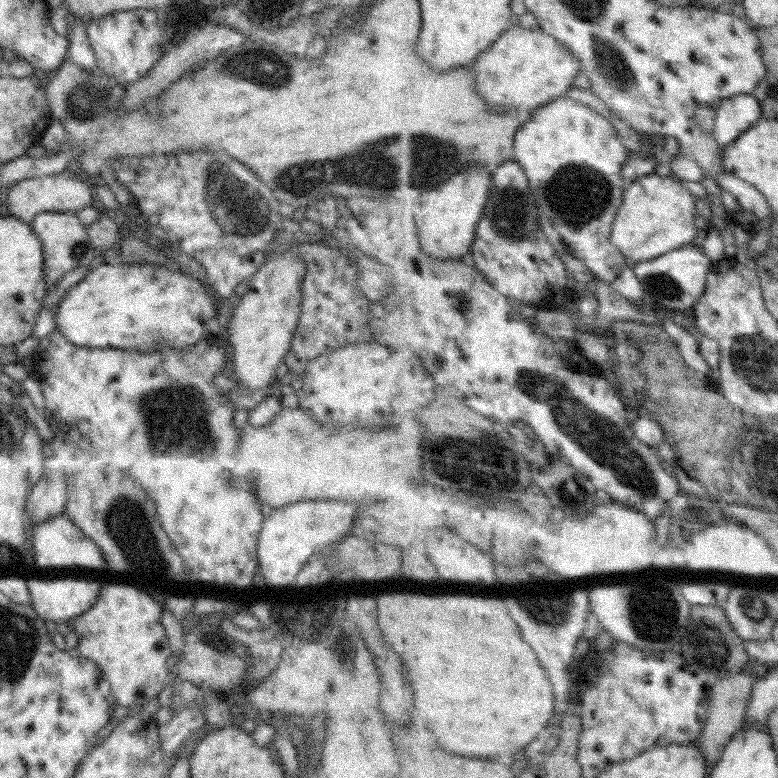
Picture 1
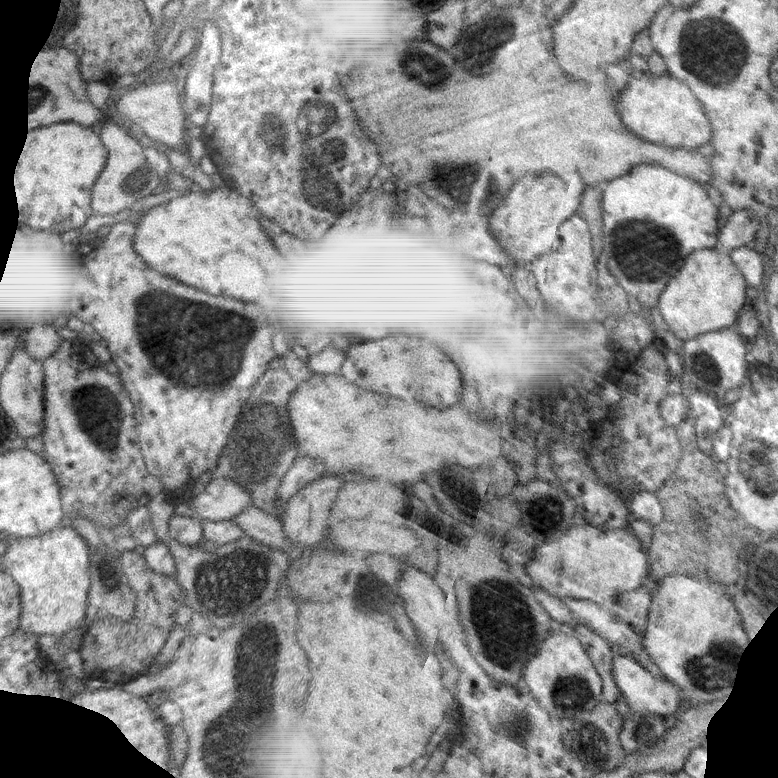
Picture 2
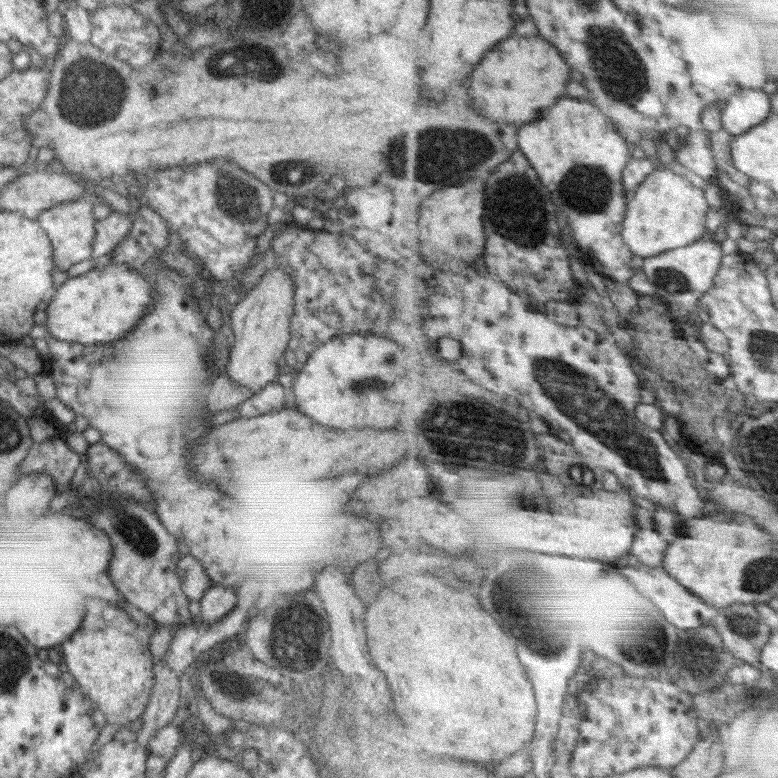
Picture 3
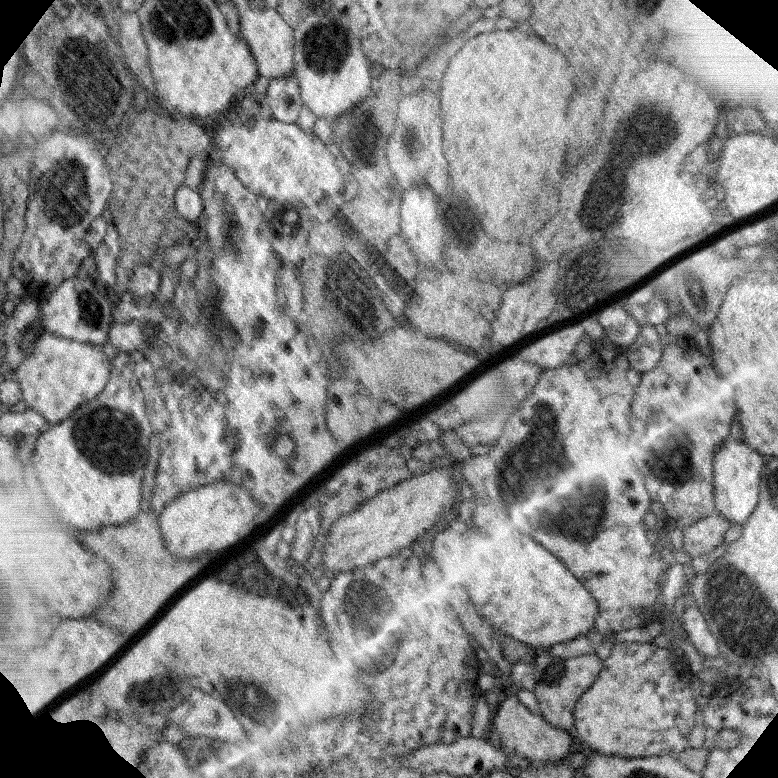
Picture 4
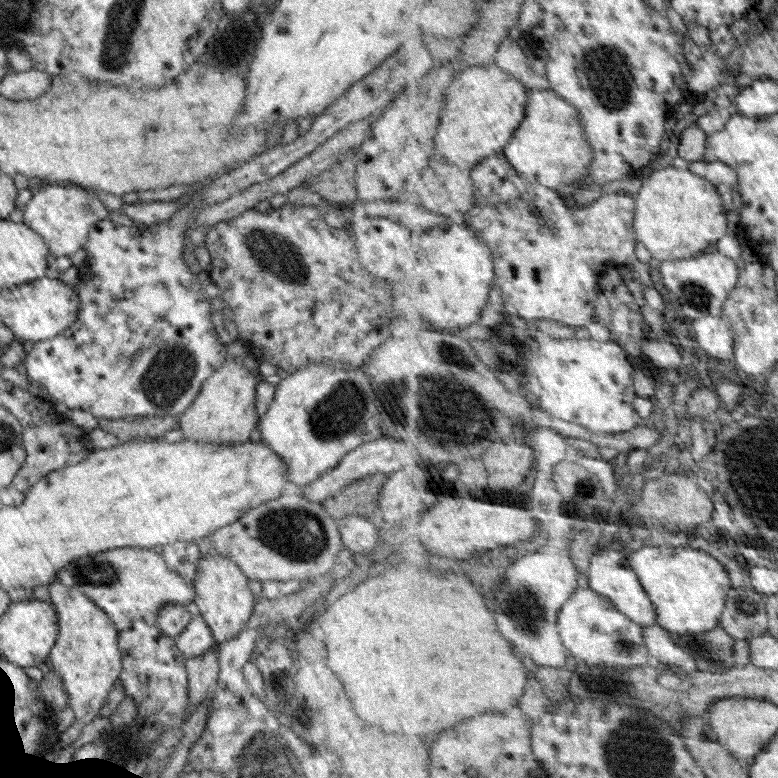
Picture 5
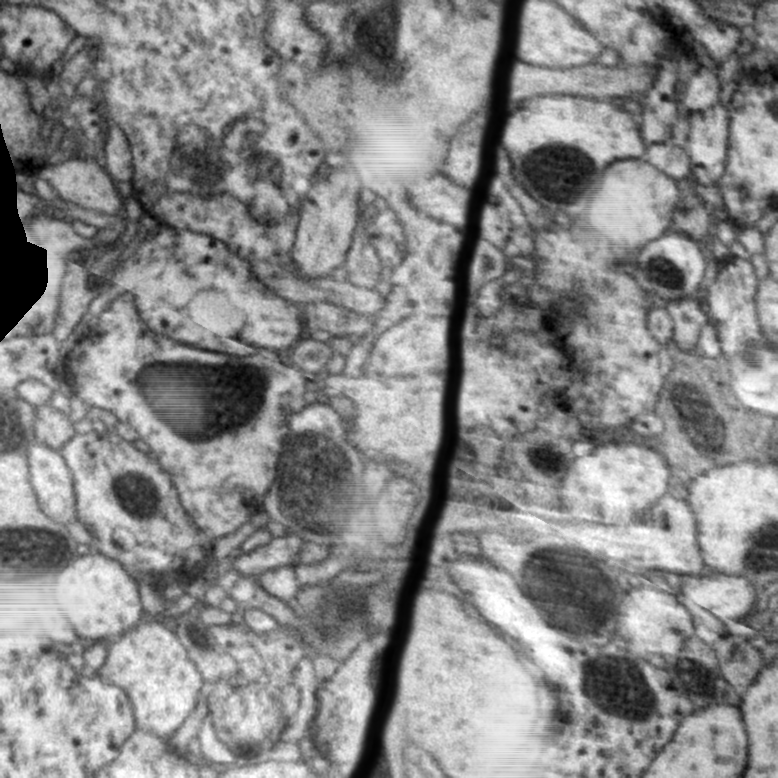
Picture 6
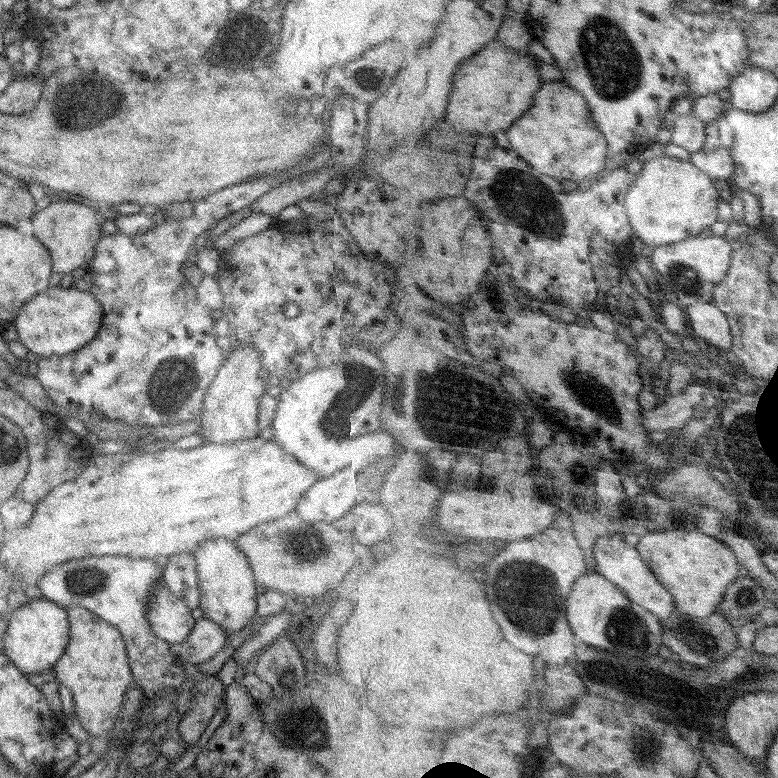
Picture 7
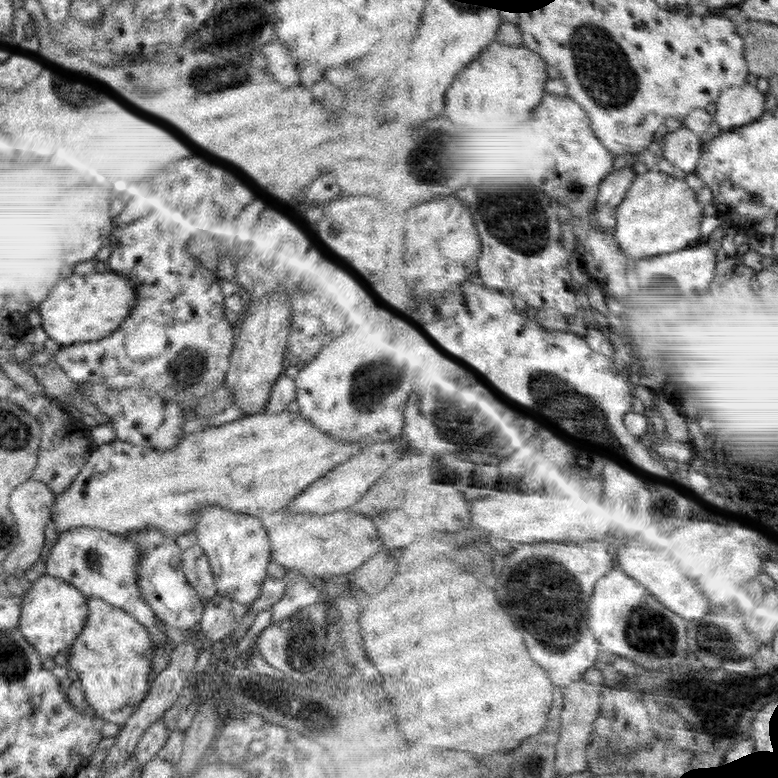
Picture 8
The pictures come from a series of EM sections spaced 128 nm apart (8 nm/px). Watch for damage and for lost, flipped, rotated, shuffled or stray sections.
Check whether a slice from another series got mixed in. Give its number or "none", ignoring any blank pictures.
none

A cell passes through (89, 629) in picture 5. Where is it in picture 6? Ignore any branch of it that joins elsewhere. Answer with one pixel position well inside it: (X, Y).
(151, 665)

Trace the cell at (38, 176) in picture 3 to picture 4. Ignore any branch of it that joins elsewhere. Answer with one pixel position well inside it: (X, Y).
(532, 736)

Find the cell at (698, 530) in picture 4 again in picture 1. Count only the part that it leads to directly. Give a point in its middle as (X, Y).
(50, 496)

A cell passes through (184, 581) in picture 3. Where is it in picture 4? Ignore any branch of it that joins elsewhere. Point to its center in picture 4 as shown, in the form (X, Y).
(646, 350)

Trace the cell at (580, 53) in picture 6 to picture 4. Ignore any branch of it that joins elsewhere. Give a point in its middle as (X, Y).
(69, 578)

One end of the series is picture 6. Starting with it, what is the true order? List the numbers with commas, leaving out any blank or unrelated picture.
6, 2, 4, 1, 3, 8, 7, 5

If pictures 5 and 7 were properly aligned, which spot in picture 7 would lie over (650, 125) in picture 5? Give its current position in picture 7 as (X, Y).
(649, 113)

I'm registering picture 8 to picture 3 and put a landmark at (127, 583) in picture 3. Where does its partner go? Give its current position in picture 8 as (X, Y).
(137, 582)

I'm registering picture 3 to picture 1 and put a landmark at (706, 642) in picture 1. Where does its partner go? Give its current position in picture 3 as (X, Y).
(698, 665)

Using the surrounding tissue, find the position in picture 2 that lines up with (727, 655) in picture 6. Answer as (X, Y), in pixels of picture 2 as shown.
(627, 730)

